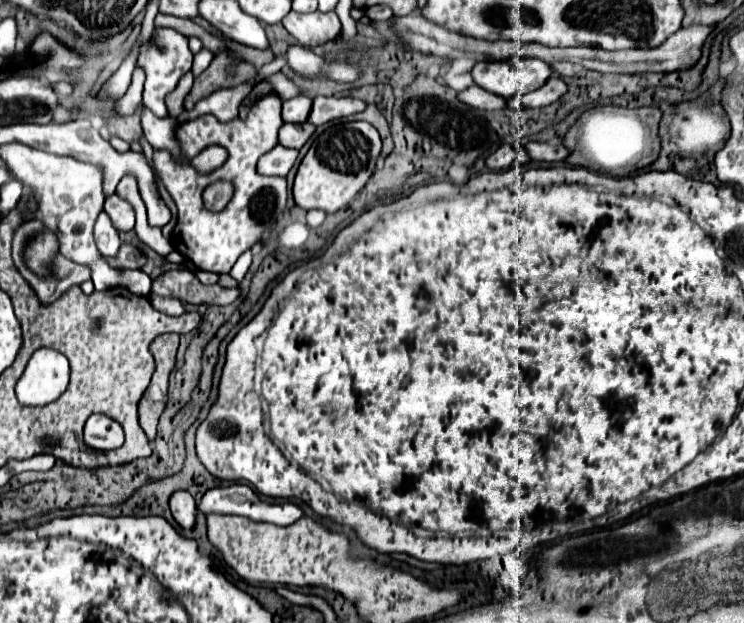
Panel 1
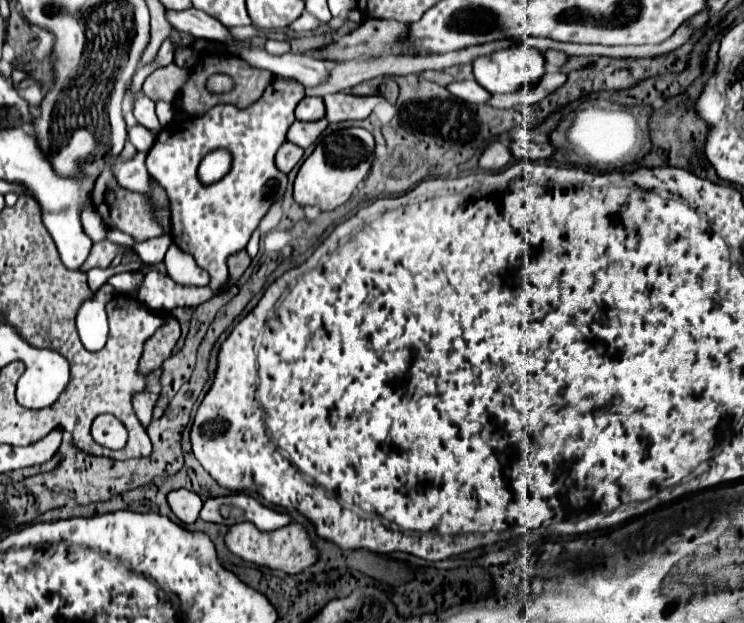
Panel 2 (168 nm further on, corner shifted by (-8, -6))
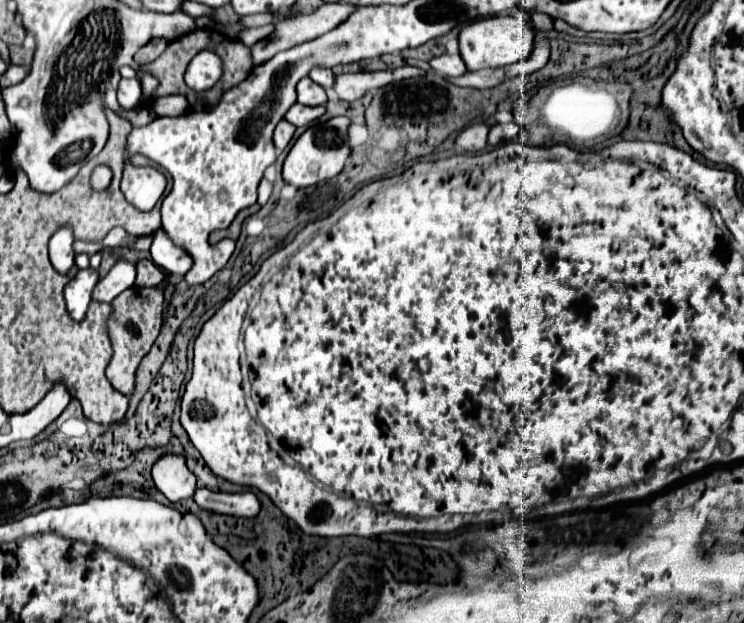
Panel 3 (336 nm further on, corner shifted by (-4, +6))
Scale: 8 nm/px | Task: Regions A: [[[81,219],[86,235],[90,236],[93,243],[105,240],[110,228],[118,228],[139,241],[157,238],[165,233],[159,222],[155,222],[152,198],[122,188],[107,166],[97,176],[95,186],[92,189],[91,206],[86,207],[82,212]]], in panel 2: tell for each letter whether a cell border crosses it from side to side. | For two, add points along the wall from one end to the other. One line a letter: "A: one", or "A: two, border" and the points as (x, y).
A: two, border (91, 205), (100, 217), (109, 228)

